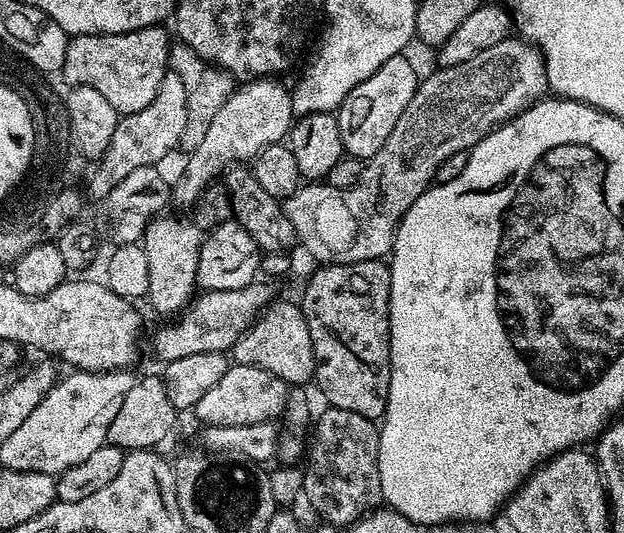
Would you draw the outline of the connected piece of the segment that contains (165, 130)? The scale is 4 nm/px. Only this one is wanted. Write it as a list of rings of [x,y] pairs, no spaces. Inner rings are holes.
[[[172,70],[166,72],[160,83],[155,99],[141,111],[124,114],[116,125],[116,133],[112,136],[115,147],[131,146],[130,164],[154,165],[177,144],[180,144],[183,127],[186,126],[186,88]]]

